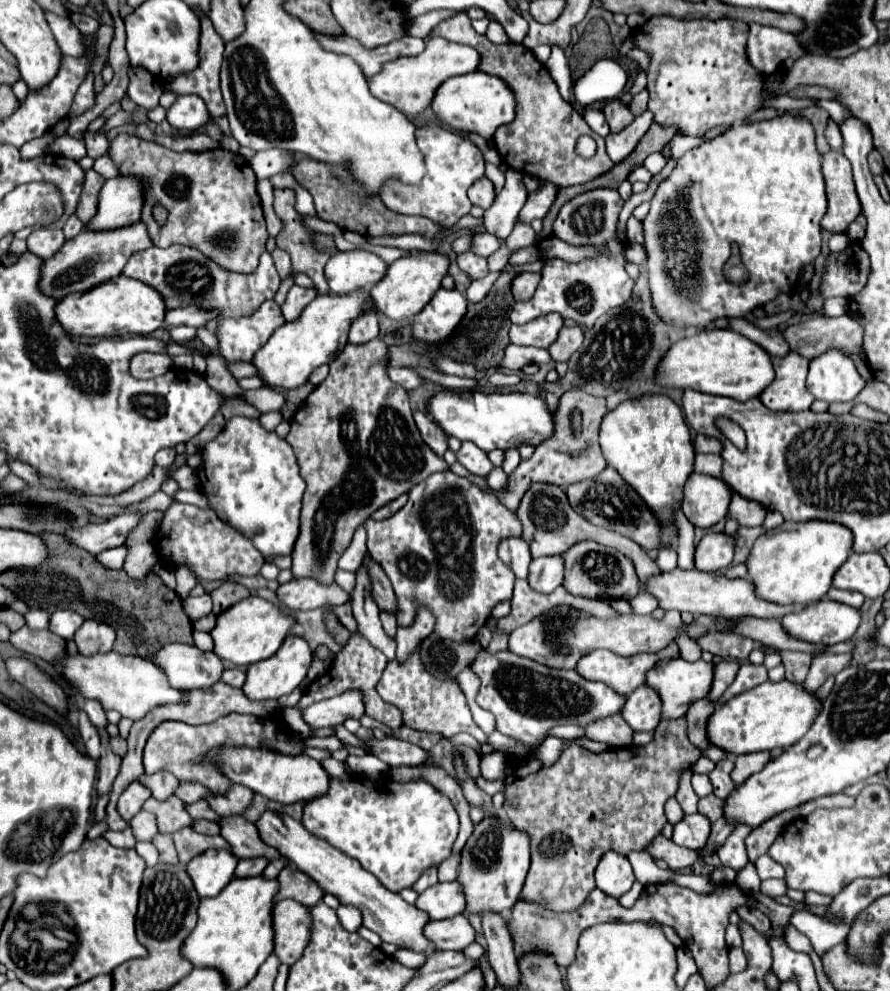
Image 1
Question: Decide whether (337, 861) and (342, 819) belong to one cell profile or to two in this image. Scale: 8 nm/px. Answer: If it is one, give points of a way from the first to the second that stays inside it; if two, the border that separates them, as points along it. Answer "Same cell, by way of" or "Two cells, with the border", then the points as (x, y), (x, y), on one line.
Two cells, with the border (302, 822), (312, 835), (317, 835), (320, 839), (324, 839), (332, 847), (348, 855), (349, 858), (355, 859), (368, 873), (375, 875)

